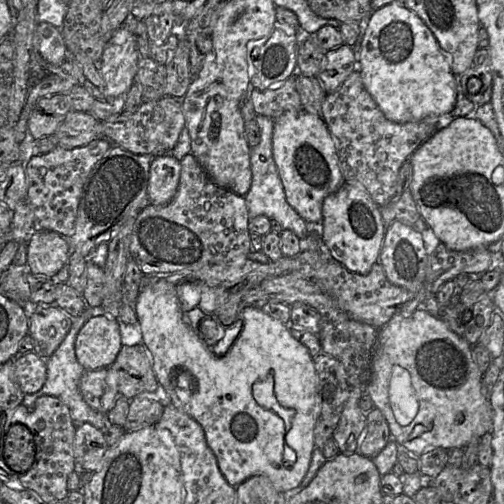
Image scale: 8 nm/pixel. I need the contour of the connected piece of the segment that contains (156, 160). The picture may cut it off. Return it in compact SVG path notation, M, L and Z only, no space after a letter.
M171 154L152 157L148 181L148 202L155 206L169 203L175 196L181 165Z

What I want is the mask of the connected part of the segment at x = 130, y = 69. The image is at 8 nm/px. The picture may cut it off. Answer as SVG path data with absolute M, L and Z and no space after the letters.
M120 27L106 43L99 61L107 102L123 96L131 88L138 70L139 53L136 40L125 27Z

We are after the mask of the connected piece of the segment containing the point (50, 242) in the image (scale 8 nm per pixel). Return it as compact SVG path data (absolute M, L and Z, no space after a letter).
M53 231L33 232L26 245L26 269L36 276L54 277L71 254L67 238Z

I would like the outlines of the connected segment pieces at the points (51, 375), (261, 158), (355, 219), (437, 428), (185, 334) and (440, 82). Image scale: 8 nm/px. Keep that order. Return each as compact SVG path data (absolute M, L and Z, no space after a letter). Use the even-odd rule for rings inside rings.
M86 305L86 308L81 315L72 318L71 328L64 340L55 352L46 359L47 377L43 387L36 393L25 394L22 400L22 405L27 407L33 406L36 399L43 395L55 396L69 408L75 424L90 423L101 430L104 426L107 426L107 423L110 423L107 413L94 410L84 400L79 389L79 382L85 369L78 362L75 354L75 340L78 332L91 317L99 315L105 315L105 311L101 306L91 308Z
M257 115L255 121L260 130L260 142L254 148L250 148L251 186L244 196L249 219L264 215L269 219L275 219L284 230L292 231L299 239L304 239L311 231L311 224L306 223L297 212L288 204L281 179L279 177L272 153L272 134L274 120Z
M344 182L323 201L320 236L322 247L348 271L365 275L378 263L386 227L380 207L357 183Z
M417 308L407 315L395 314L388 323L378 330L377 341L373 350L371 361L371 376L365 392L371 397L373 404L384 415L392 438L410 454L421 455L431 449L440 447L446 450L452 448L465 448L472 440L479 440L492 430L492 410L489 397L483 393L482 372L473 357L472 345L454 333L439 317L430 315L426 310Z
M158 278L141 289L134 304L164 406L172 403L202 426L219 469L231 486L236 487L252 476L264 475L279 492L297 488L309 469L316 447L317 374L308 348L291 335L285 324L264 310L246 307L238 318L242 320L240 334L230 348L221 345L216 353L220 348L219 341L213 343L216 335L199 325L199 330L194 329L184 314L182 301L176 284ZM266 378L274 380L279 404L295 410L287 431L284 420L276 412L260 406L253 397L253 385ZM176 386L187 390L188 398L178 398Z
M391 3L372 11L361 43L357 69L365 89L388 120L406 123L427 117L450 118L458 93L457 76L452 73L450 60L441 50L433 33L404 4Z

